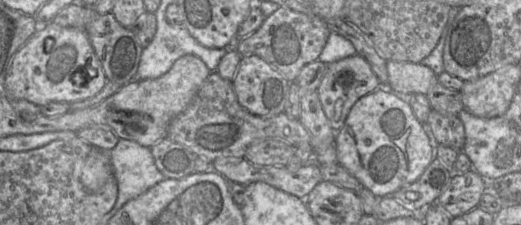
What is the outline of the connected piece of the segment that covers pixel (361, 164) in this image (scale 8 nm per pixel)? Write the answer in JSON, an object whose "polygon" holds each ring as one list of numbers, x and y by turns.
{"polygon":[[382,86,354,103,343,126,335,134,334,145,337,162,377,198,391,196,398,189,418,180,435,157,424,124,415,117,407,97]]}

